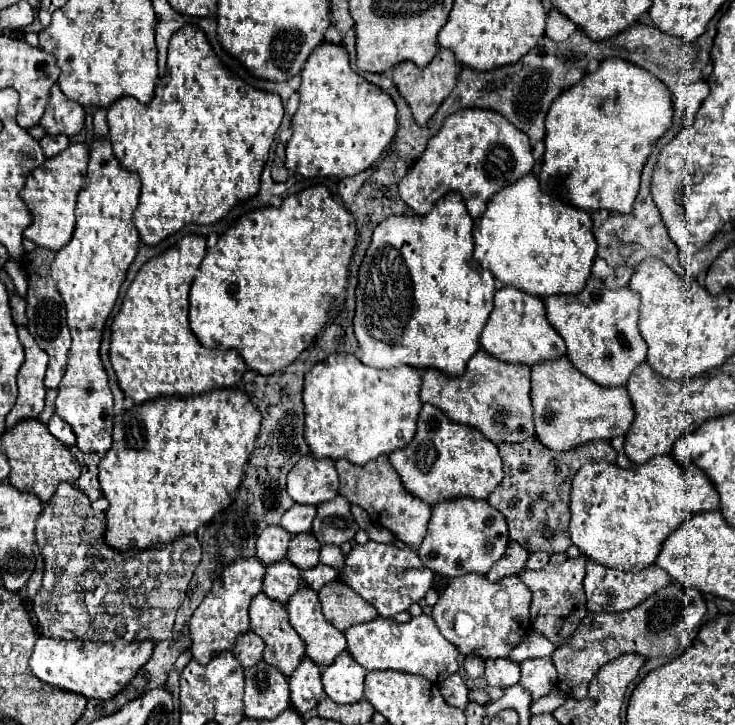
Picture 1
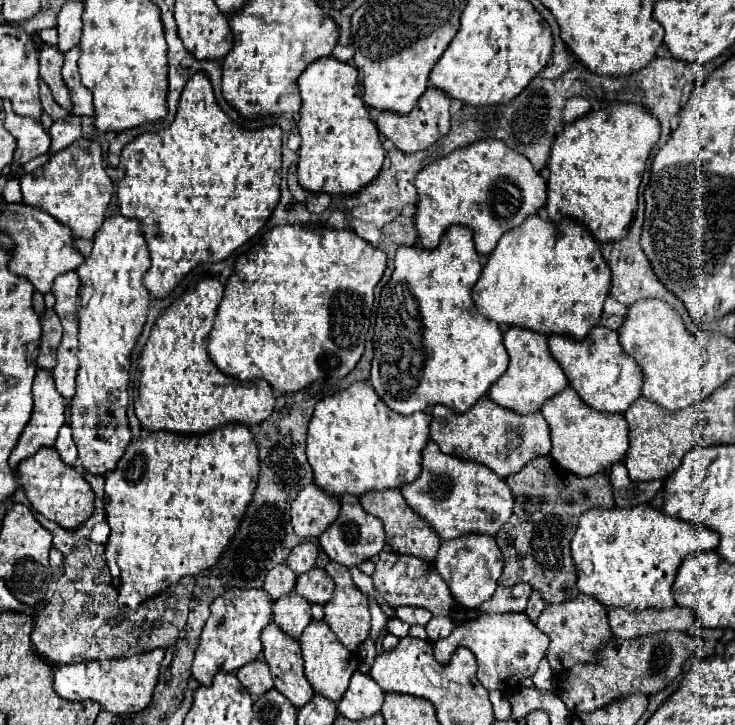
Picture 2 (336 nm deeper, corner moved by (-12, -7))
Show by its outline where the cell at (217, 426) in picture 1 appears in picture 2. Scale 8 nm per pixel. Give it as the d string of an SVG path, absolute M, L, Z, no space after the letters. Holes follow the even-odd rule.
M230 423L230 425L218 427L210 433L204 433L204 435L174 435L174 433L166 433L166 431L156 431L156 433L150 433L146 439L130 443L126 449L126 455L120 459L118 467L106 475L106 487L104 487L106 523L110 525L110 537L106 543L106 555L104 557L108 563L110 575L112 575L112 585L116 587L120 597L124 599L124 605L138 607L140 603L160 595L170 585L176 585L182 577L200 575L202 571L210 569L218 561L222 551L228 547L230 539L234 537L234 533L240 525L240 519L246 513L248 503L252 501L256 481L258 481L258 447L256 447L256 441L254 441L252 433L248 431L248 427L240 425L240 423Z

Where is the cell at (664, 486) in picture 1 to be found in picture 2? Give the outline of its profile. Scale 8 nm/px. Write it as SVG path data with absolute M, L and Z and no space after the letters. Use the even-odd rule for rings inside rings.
M640 505L640 507L634 507L634 509L618 509L618 507L612 507L612 509L590 509L586 511L580 521L578 521L578 527L576 527L576 533L572 537L572 561L574 561L574 567L576 567L576 575L578 575L578 589L580 593L584 595L590 595L590 597L596 597L596 601L600 601L604 607L622 607L622 609L636 609L636 611L642 611L642 609L670 609L676 605L674 601L674 595L672 595L672 583L674 583L674 577L678 573L678 567L682 563L682 559L690 553L696 553L696 551L710 551L710 549L716 549L718 547L718 535L716 531L710 531L710 529L702 529L702 527L696 527L692 523L684 523L680 519L670 519L668 515L664 515L660 509L652 509L650 505Z

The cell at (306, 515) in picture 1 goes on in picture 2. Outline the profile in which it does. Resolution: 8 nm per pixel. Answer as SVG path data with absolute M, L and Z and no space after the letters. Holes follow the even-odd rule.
M304 541L296 547L296 551L290 553L286 565L296 573L296 575L302 575L306 571L310 571L316 563L316 557L318 557L318 547L310 541Z

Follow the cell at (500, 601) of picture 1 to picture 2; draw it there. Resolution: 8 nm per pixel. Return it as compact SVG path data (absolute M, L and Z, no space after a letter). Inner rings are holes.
M526 613L516 615L480 615L474 621L458 625L450 637L434 643L434 659L438 663L450 663L452 653L458 647L468 647L478 661L478 681L488 691L508 691L518 687L524 679L532 677L538 669L540 659L548 649L548 637L534 627Z

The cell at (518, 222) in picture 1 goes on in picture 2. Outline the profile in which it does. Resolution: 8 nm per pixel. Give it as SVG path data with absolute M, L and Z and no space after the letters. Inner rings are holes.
M538 215L528 217L520 227L504 233L488 257L488 263L482 269L482 275L472 289L472 299L476 309L490 321L500 325L516 325L524 329L532 329L536 333L548 335L564 335L580 341L588 335L592 327L598 325L602 315L602 303L610 289L610 271L608 263L600 253L600 245L594 237L584 231L578 223L564 219L558 227L552 221L542 221Z

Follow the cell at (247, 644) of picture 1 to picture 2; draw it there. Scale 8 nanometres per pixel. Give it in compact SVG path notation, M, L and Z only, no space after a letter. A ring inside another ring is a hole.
M256 659L252 663L246 663L238 673L236 673L238 681L242 683L242 687L252 695L264 695L266 691L270 691L272 685L272 677L270 677L270 669L262 659Z

